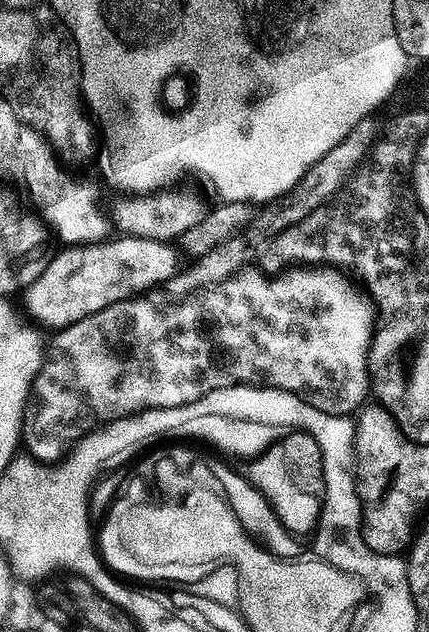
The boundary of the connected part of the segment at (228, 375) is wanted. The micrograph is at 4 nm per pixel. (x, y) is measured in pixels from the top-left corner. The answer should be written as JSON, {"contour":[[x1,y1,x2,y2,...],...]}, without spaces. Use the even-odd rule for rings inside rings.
{"contour":[[247,266,239,269,227,280,221,280,218,284,212,284,209,287,201,287,193,294,181,297,174,302,178,304,170,304,167,308,157,308,152,301,146,300,147,298,131,298,126,301,118,301,98,313,90,314,78,322,72,322,71,325,57,329,51,335,54,337,45,345,42,364,34,378,34,386,30,398,26,402,26,408,22,411,20,440,25,451,36,460,54,462,59,459,60,453,63,451,62,444,69,445,71,442,81,440,87,432,97,428,98,425,110,423,114,419,125,420,127,417,135,417,139,412,147,411,150,408,184,406,188,402,196,402,196,398,204,398,204,394,208,394,212,390,220,390,224,386,236,386,237,384,256,384,291,392,304,402,316,406,316,410,324,410,324,414,350,416,357,413,367,403,366,392,368,396,368,389,371,387,368,361,370,341,374,339,376,327,376,309,369,295,353,279,350,281,345,276,347,273,341,267,290,266,287,268,290,269,280,273,279,276,265,276,264,273,257,272,257,267]]}

